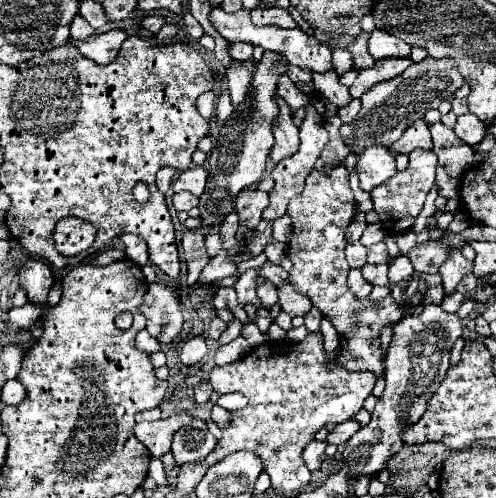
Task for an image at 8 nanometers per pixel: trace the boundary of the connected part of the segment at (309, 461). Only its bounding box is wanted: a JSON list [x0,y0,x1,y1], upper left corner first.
[303,440,327,472]

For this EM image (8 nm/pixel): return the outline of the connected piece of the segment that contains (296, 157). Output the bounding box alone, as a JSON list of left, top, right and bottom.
[263,86,329,220]

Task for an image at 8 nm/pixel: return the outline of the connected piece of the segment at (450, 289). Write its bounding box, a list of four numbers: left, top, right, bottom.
[439,252,473,296]

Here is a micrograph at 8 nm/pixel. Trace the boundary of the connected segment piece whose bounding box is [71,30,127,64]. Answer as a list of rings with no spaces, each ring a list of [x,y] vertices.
[[[109,30],[103,34],[97,34],[95,38],[87,40],[87,42],[77,42],[71,40],[71,44],[85,56],[95,60],[97,64],[109,64],[109,60],[115,60],[123,40],[127,38],[125,32],[121,30]]]

